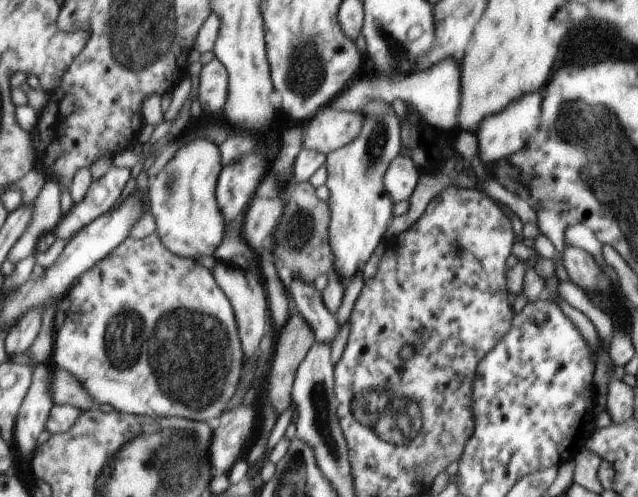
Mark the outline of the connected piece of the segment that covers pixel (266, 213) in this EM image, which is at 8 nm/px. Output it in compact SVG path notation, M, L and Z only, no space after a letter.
M254 197L254 229L252 229L252 205L246 207L244 213L244 223L242 223L242 235L248 241L250 247L256 251L262 251L258 247L268 245L268 237L272 233L272 227L276 225L278 217L282 215L285 203L280 201L280 197Z

